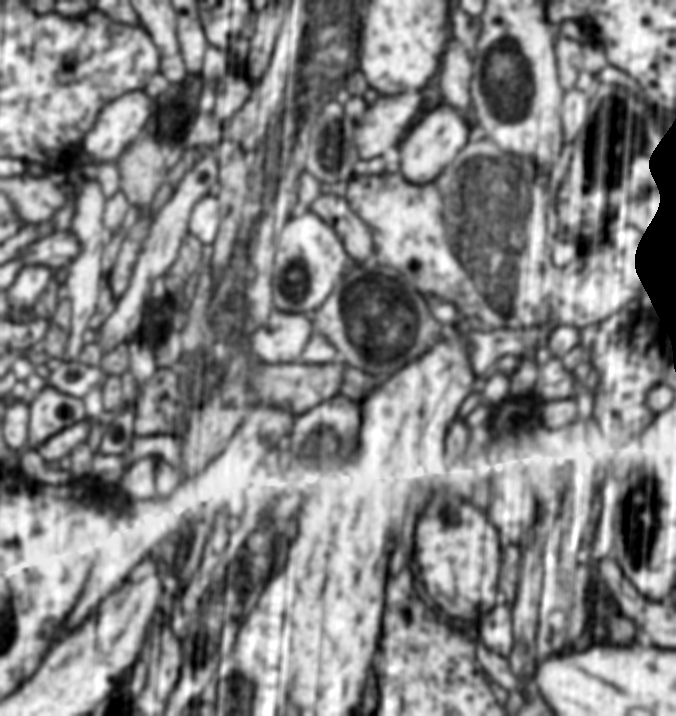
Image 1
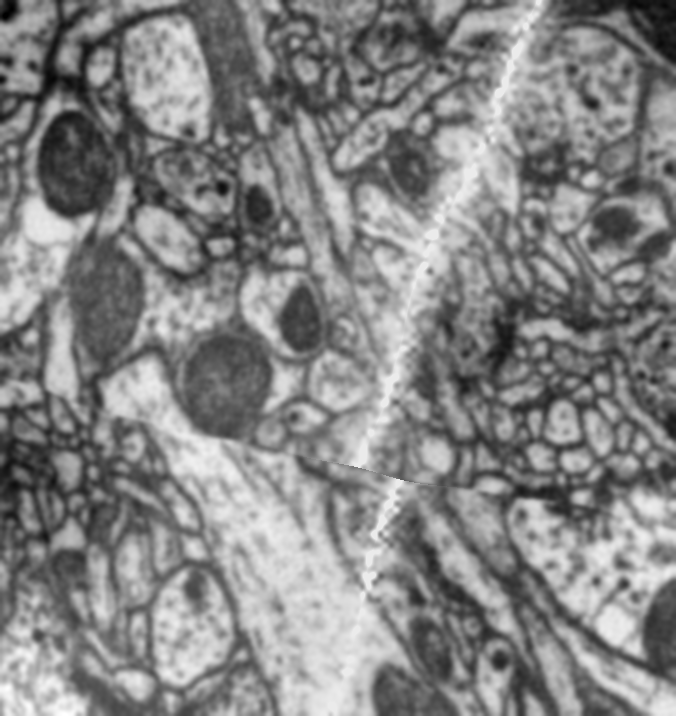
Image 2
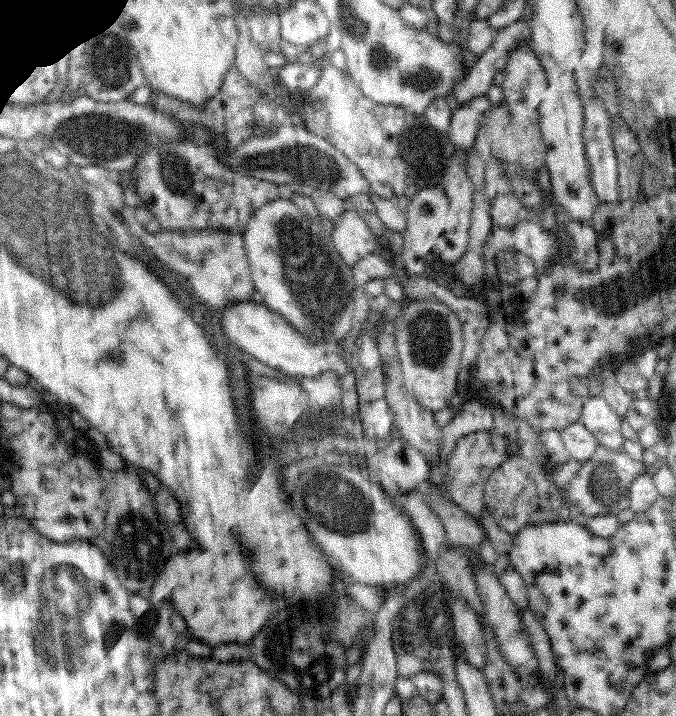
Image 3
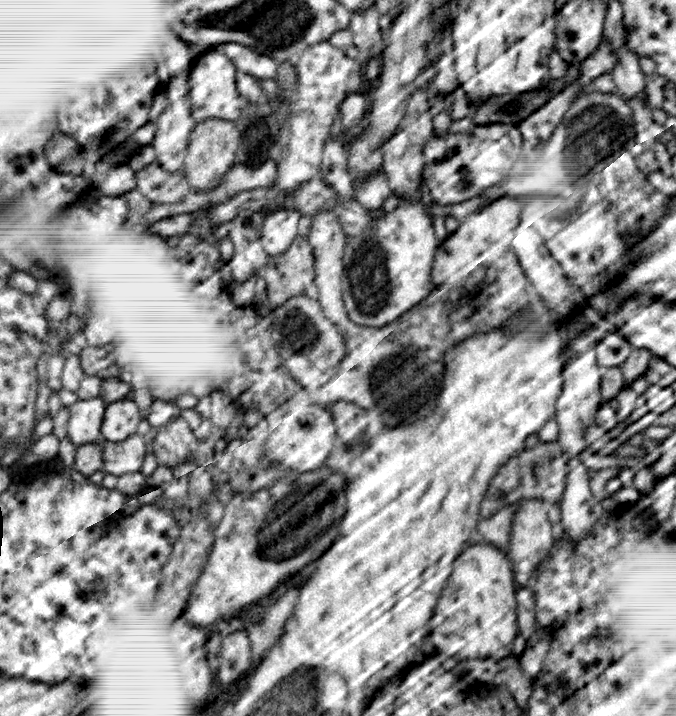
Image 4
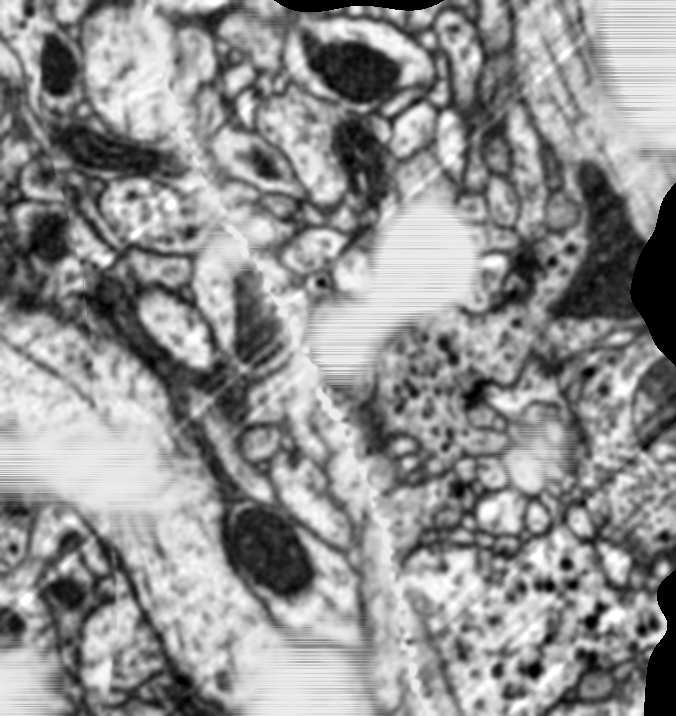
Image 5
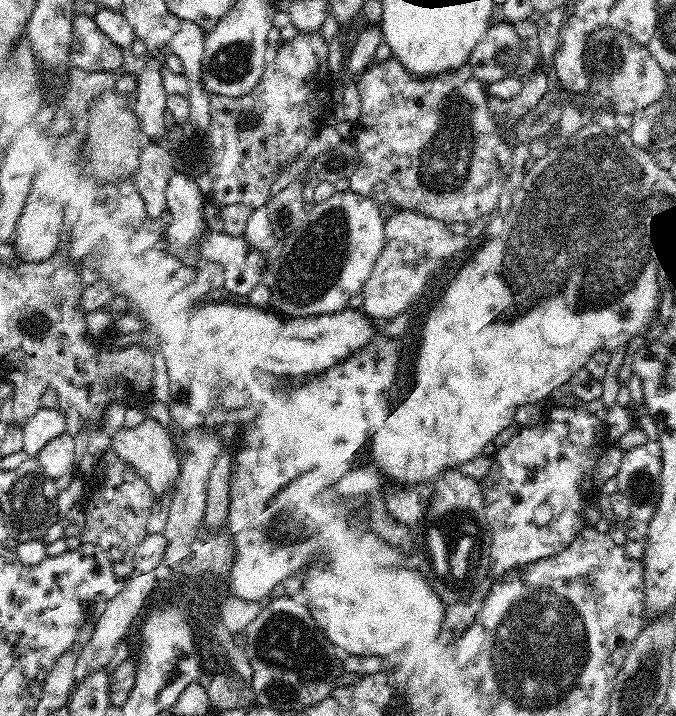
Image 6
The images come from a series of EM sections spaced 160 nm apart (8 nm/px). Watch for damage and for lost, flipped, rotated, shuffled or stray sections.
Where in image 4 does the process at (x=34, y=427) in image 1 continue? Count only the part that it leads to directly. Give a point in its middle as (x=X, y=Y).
(x=121, y=418)

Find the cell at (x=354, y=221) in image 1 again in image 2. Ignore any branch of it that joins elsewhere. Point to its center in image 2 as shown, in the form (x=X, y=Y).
(x=295, y=255)

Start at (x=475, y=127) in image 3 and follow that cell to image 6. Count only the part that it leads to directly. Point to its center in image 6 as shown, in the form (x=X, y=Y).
(x=151, y=97)

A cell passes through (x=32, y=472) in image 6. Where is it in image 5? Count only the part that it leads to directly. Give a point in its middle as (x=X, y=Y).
(x=502, y=513)

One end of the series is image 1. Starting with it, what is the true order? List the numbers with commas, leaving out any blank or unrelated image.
1, 2, 4, 5, 3, 6

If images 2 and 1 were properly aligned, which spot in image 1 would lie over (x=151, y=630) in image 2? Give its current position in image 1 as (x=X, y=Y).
(x=489, y=544)

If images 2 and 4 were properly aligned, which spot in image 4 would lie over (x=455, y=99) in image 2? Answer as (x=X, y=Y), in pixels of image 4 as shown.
(x=213, y=80)

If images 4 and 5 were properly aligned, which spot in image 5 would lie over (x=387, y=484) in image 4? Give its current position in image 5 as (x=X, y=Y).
(x=200, y=526)

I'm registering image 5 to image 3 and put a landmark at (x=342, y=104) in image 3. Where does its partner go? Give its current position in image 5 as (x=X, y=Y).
(x=279, y=96)

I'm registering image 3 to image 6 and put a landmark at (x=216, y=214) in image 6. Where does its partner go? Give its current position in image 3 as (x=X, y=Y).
(x=403, y=206)

